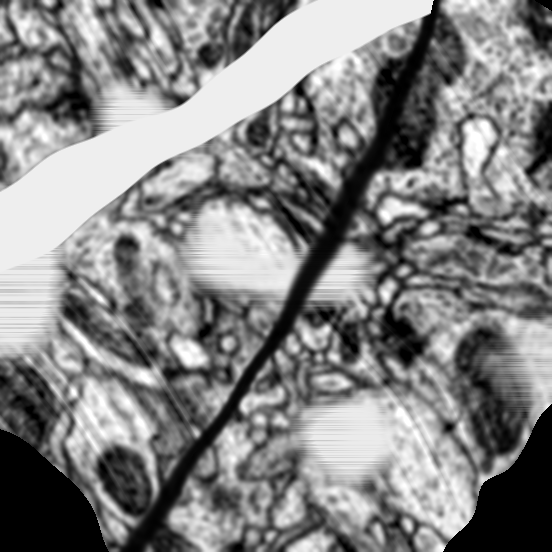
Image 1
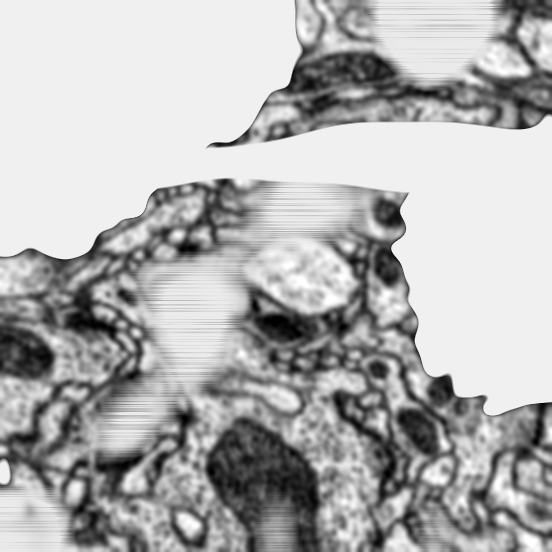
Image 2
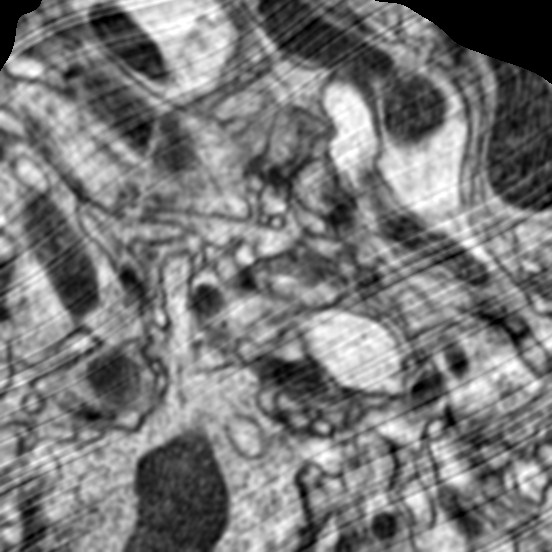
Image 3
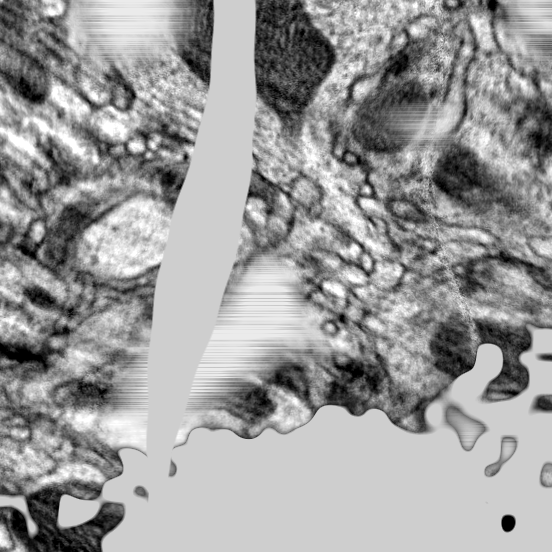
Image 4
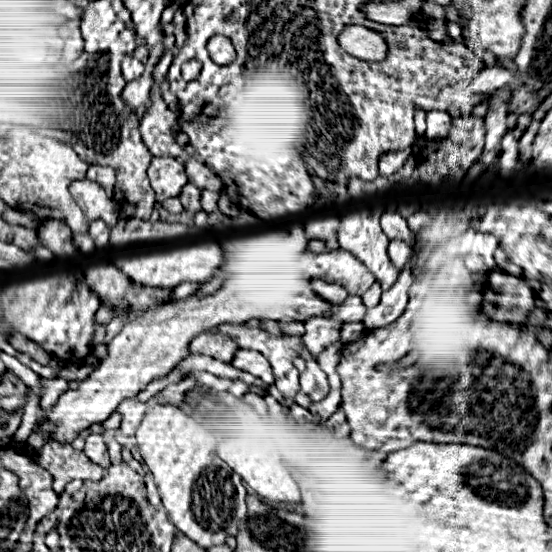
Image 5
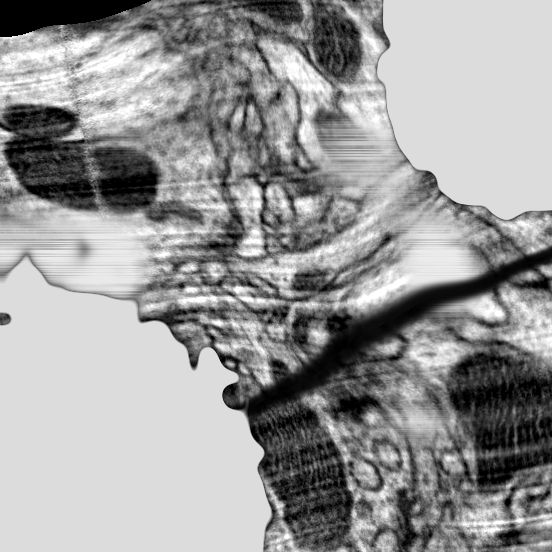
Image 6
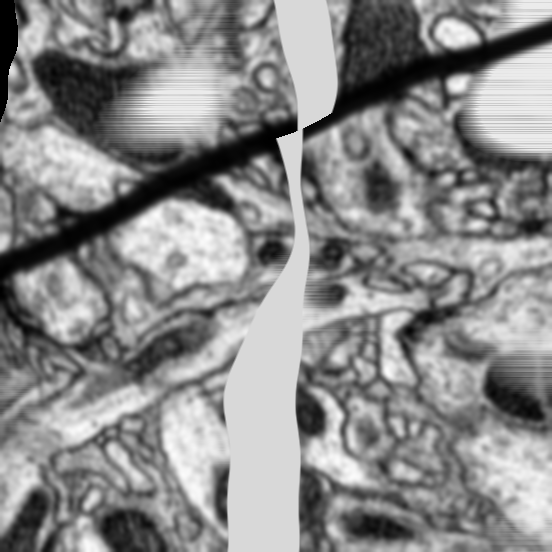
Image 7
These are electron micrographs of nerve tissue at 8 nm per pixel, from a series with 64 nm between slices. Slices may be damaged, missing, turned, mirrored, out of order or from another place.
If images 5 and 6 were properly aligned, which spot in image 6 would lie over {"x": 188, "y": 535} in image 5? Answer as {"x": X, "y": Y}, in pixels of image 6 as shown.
{"x": 354, "y": 3}

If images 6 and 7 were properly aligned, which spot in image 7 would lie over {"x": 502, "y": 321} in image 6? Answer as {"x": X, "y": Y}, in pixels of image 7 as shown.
{"x": 123, "y": 183}

